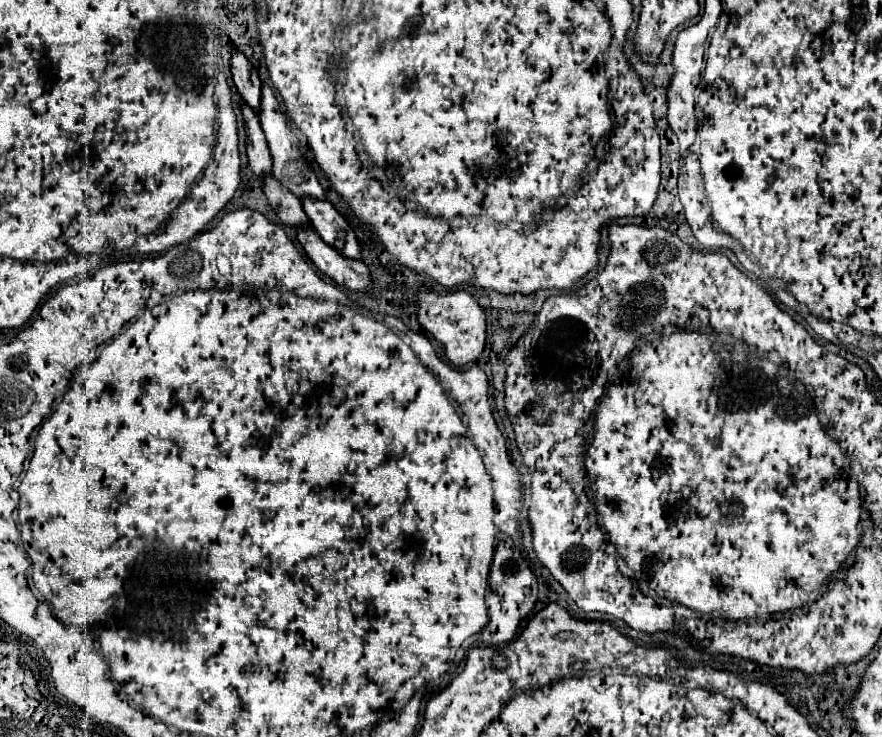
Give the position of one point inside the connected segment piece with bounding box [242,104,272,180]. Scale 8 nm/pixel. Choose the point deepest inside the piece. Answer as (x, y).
(258, 158)

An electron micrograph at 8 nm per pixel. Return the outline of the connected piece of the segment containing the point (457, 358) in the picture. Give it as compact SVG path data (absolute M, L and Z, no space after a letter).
M424 288L418 294L418 304L420 304L420 312L418 312L420 324L438 340L446 358L454 366L458 368L468 366L482 356L486 346L486 316L480 304L468 292L452 292L446 296L436 296L430 294L428 288Z

